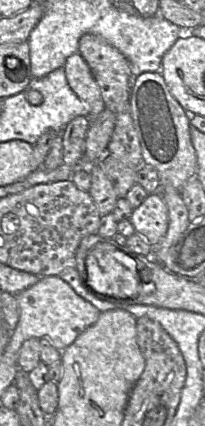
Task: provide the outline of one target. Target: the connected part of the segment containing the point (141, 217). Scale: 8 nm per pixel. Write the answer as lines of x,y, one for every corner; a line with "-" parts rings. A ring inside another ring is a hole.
161,193
148,195
141,205
133,210
129,220
136,233
150,245
159,243
168,229
168,208

